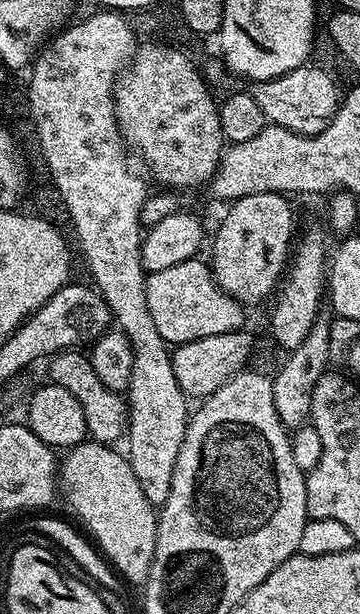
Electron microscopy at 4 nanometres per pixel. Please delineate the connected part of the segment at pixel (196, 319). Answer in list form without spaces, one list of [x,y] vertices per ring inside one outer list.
[[[200,257],[183,260],[183,264],[163,268],[163,272],[149,274],[145,279],[147,308],[151,311],[151,320],[155,320],[159,336],[163,336],[167,343],[203,340],[203,336],[219,336],[246,325],[246,307],[221,290],[221,286],[213,279],[210,263],[201,261]]]

